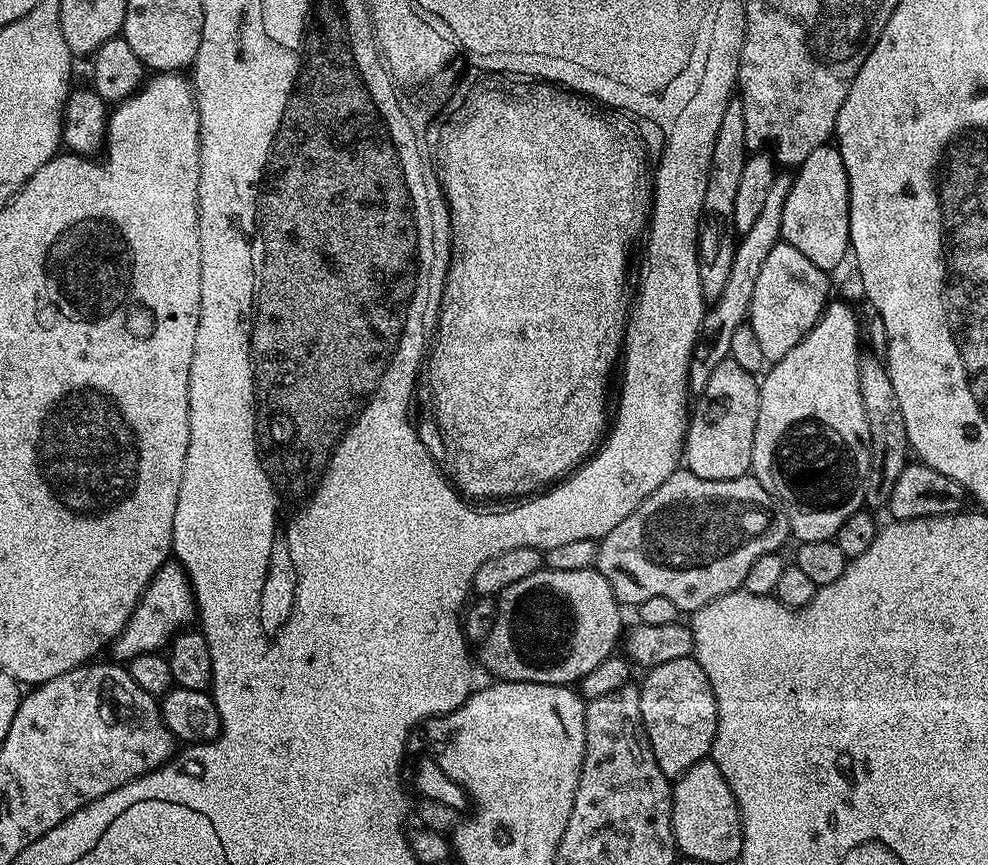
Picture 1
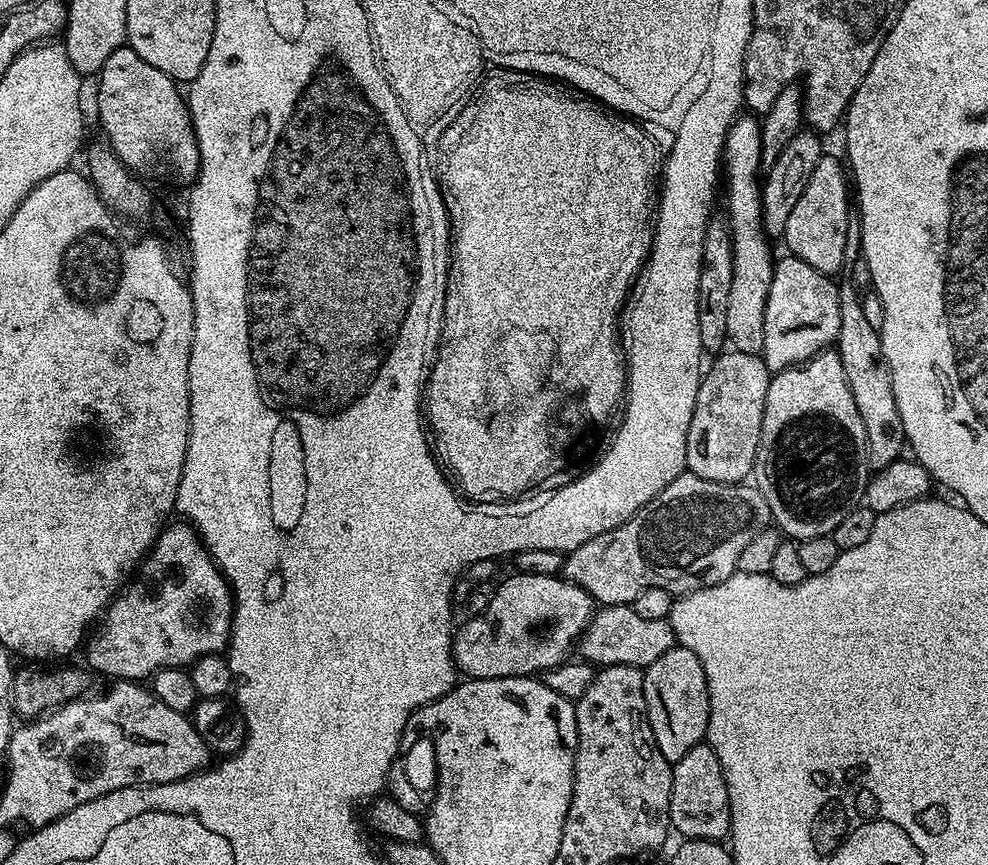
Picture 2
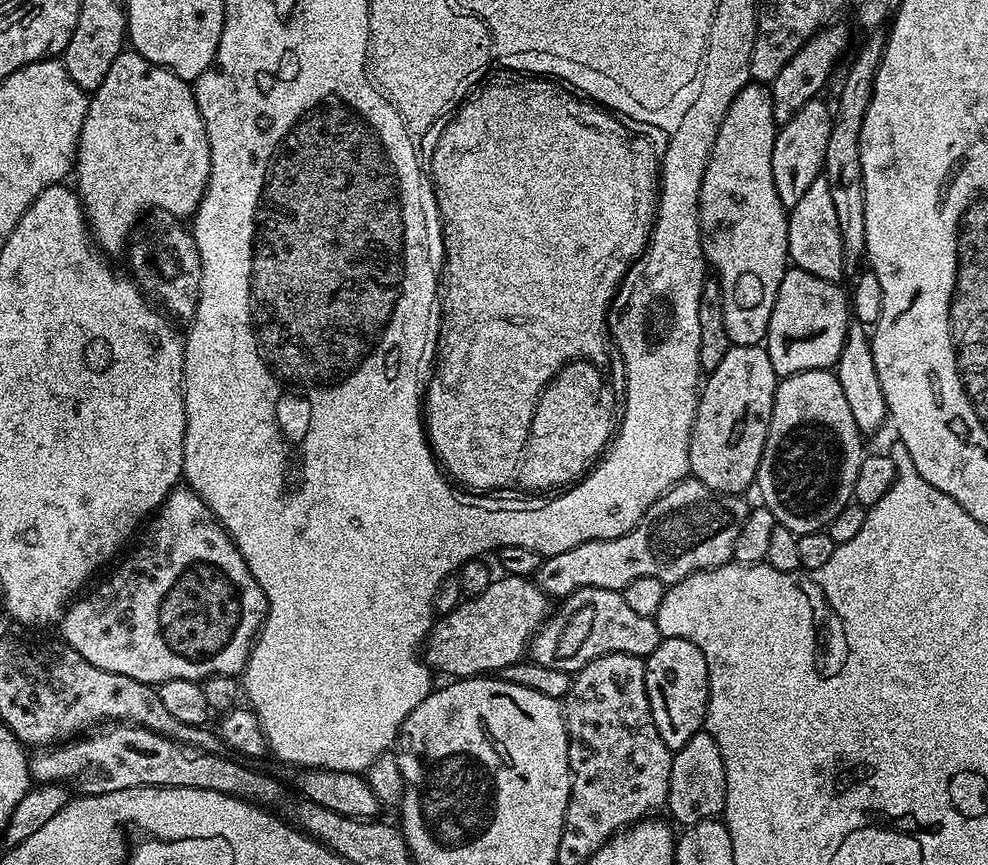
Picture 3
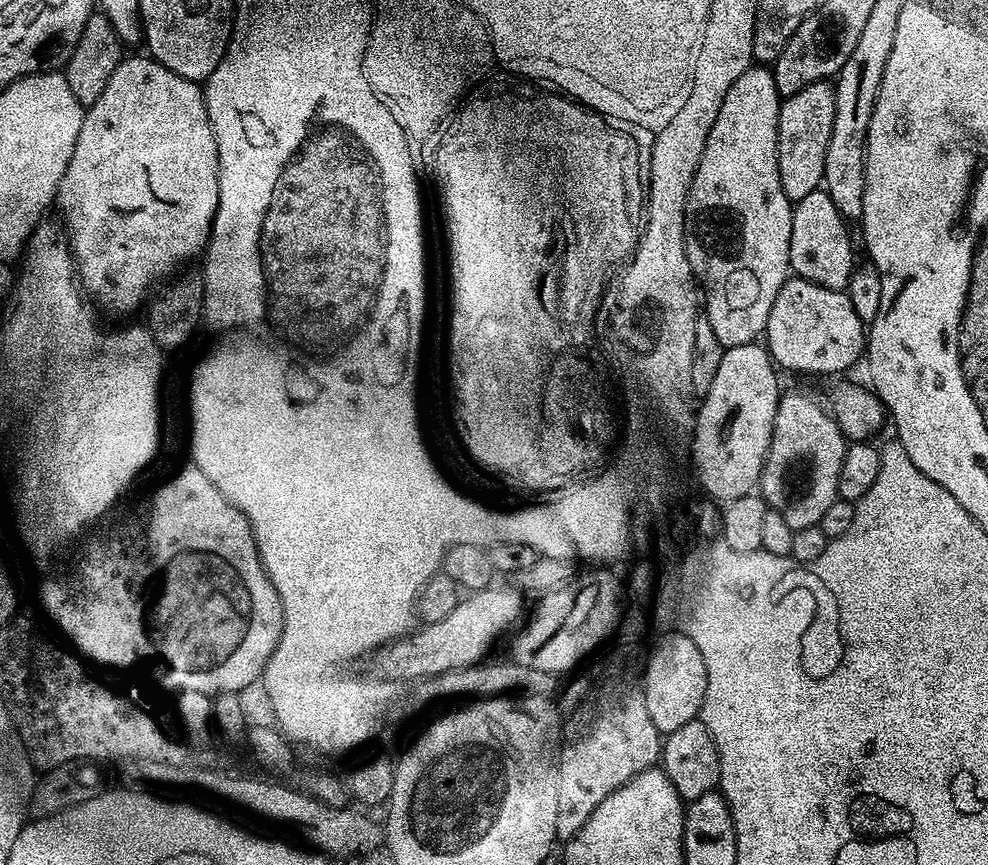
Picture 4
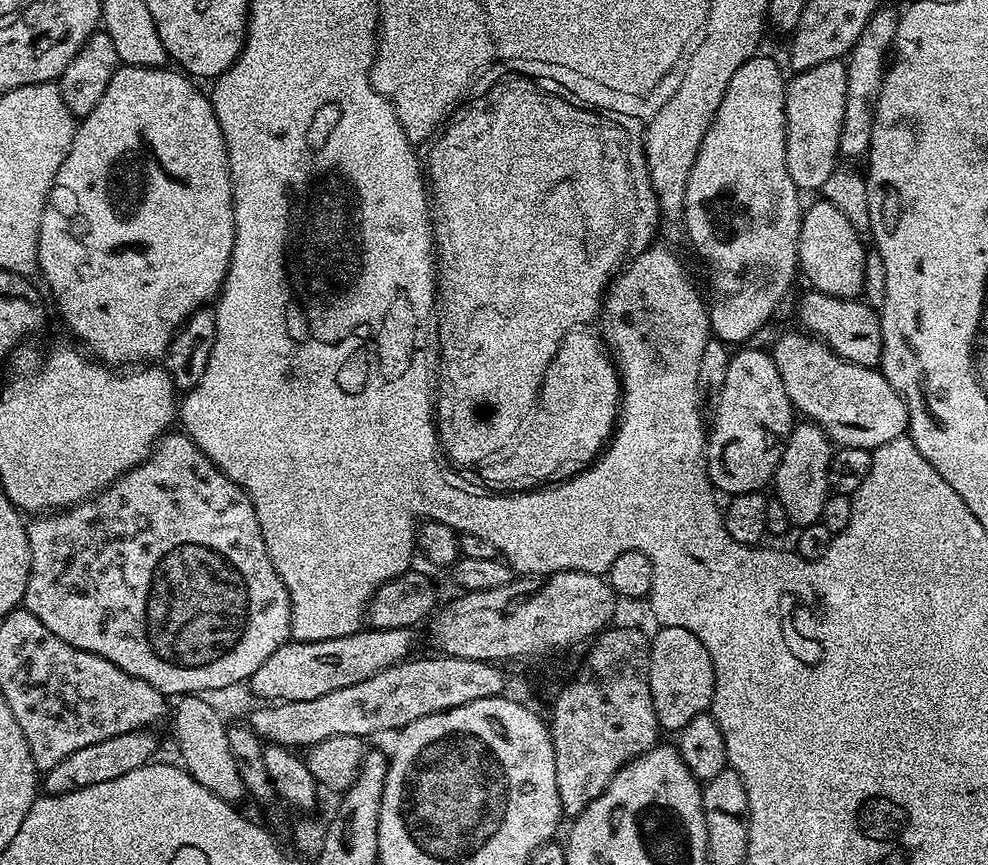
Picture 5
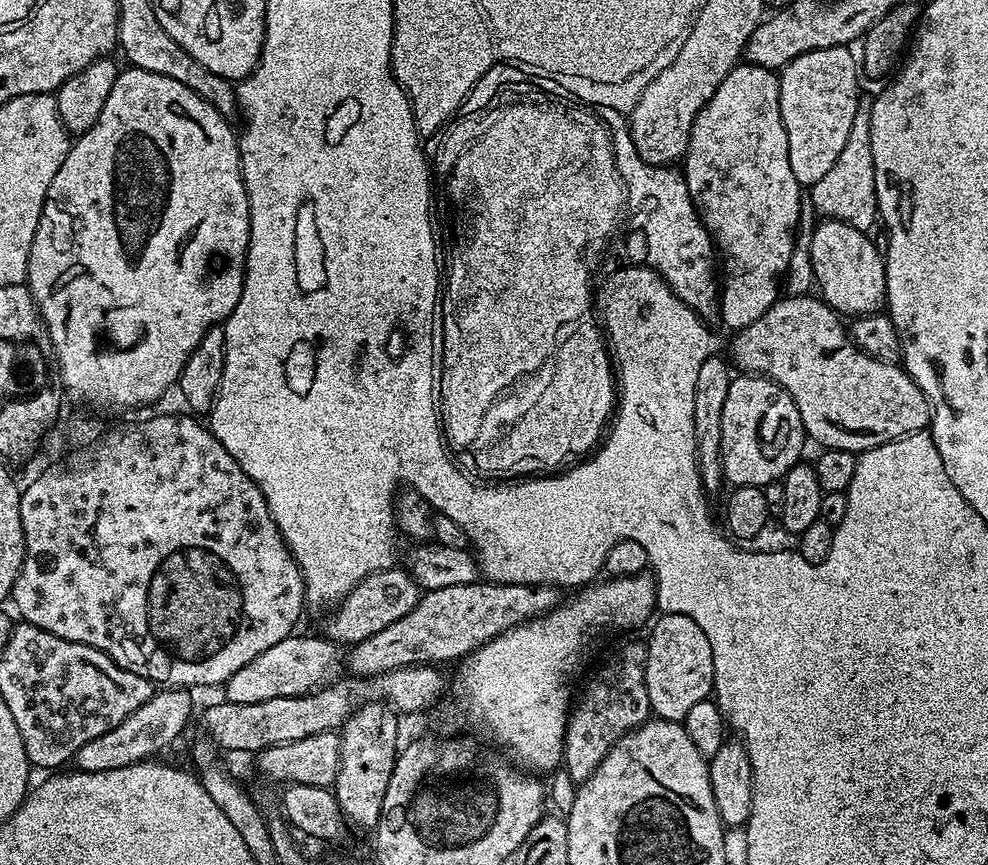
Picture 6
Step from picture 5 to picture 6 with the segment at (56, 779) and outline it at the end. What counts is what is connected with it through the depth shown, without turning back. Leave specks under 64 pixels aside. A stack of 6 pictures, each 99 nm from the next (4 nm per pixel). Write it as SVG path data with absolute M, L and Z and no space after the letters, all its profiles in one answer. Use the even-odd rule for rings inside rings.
M183 688L157 691L114 730L106 730L106 734L94 738L94 742L86 742L86 746L76 752L75 767L82 772L118 770L157 757L158 752L170 747L183 734L192 716L192 695L191 691Z

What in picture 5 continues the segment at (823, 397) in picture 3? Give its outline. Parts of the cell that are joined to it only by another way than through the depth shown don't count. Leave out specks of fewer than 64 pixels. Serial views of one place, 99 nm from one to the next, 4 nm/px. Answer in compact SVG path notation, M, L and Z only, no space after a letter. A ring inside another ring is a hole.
M800 423L793 427L792 434L788 437L774 477L774 494L780 499L782 506L786 506L788 522L792 526L815 524L819 521L822 506L826 506L826 498L830 494L828 467L834 451L833 441L829 440L817 424Z

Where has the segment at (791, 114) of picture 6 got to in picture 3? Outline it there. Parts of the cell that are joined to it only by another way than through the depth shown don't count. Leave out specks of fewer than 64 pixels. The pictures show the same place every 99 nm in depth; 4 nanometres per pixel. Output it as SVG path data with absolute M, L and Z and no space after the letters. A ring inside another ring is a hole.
M817 98L806 102L790 122L779 125L774 142L772 169L774 170L774 186L778 190L778 198L786 210L798 206L798 198L810 190L810 182L822 175L826 145L830 143L833 109L823 104L823 99Z

